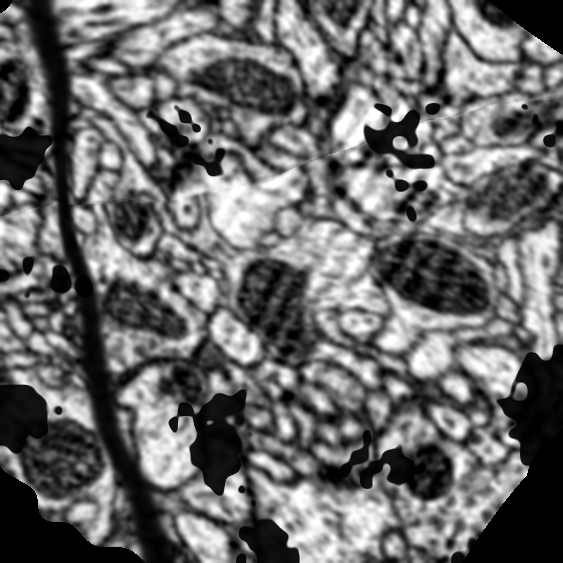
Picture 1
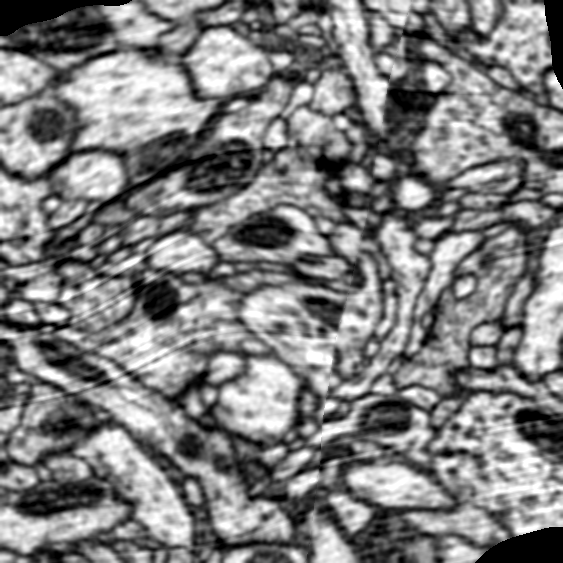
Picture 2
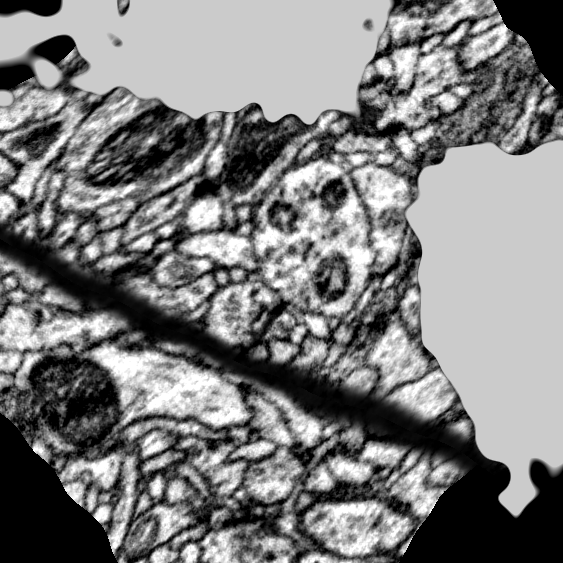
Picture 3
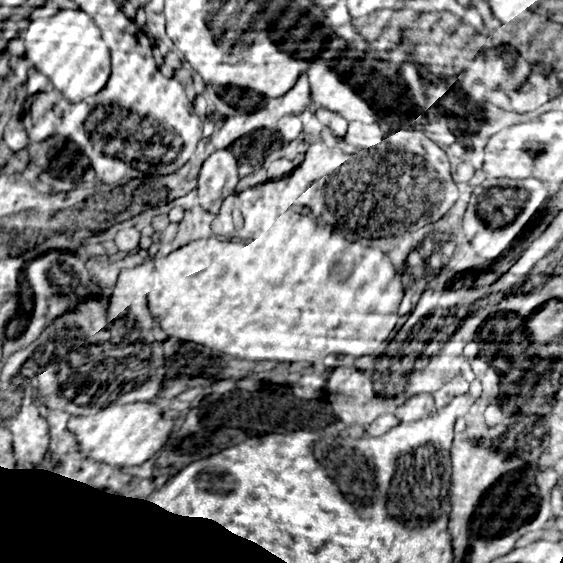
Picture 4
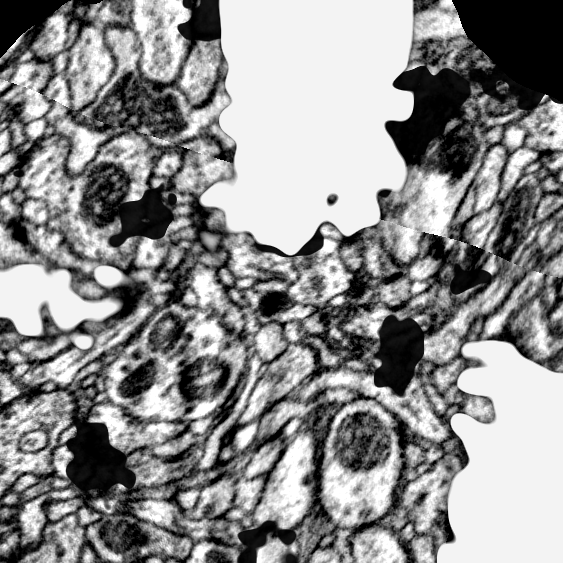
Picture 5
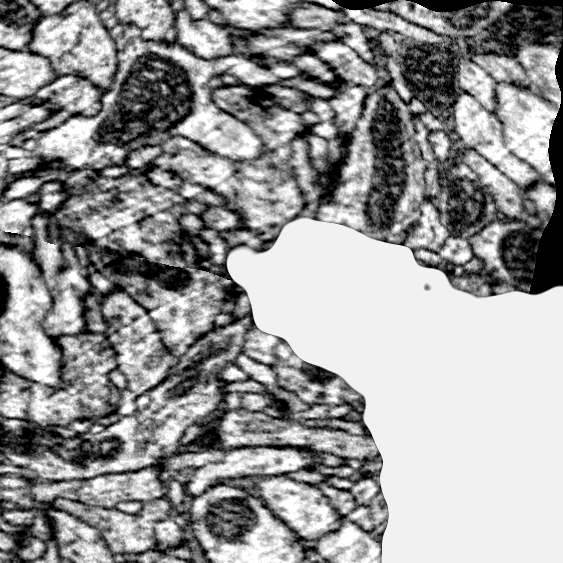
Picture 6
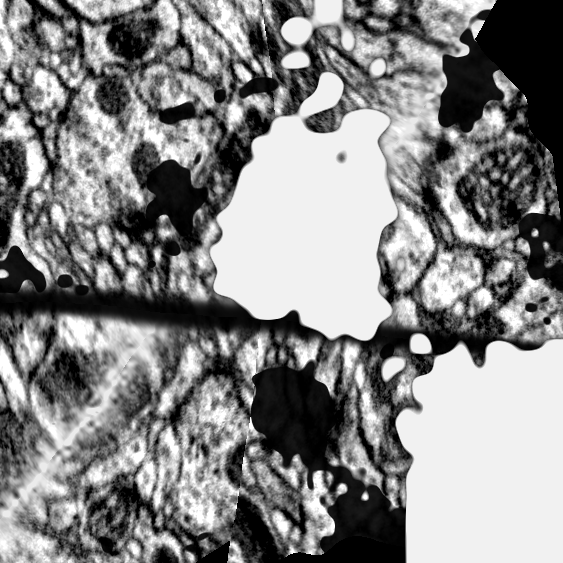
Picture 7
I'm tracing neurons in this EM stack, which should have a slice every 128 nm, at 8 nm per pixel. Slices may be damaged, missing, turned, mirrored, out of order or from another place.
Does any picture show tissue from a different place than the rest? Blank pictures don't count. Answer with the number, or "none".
4

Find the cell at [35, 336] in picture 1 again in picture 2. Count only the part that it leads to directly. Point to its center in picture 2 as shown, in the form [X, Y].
[385, 63]

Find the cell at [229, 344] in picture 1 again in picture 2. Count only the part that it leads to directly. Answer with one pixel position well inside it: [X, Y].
[178, 252]

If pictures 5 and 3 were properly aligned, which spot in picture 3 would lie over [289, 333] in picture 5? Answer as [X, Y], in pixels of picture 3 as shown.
[277, 344]

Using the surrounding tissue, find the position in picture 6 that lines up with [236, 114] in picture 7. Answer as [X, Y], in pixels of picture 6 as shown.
[164, 379]

